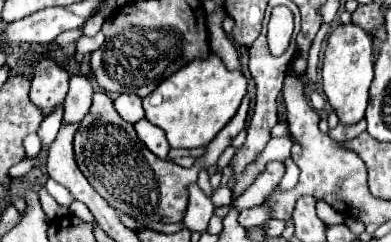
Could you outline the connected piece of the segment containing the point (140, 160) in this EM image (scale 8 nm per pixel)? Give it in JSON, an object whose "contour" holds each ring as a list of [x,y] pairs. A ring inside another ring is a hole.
{"contour":[[[94,93],[92,107],[82,119],[80,131],[74,139],[76,163],[84,177],[92,183],[92,187],[120,213],[126,213],[140,223],[178,223],[184,219],[184,211],[188,205],[188,183],[198,179],[200,169],[212,167],[222,151],[232,143],[232,139],[244,129],[248,105],[250,97],[246,95],[232,121],[224,127],[224,131],[220,131],[220,135],[216,135],[212,143],[208,143],[204,155],[198,157],[190,169],[184,169],[172,161],[162,161],[152,151],[148,151],[148,147],[138,139],[134,127],[120,119],[112,99],[104,93]]]}

